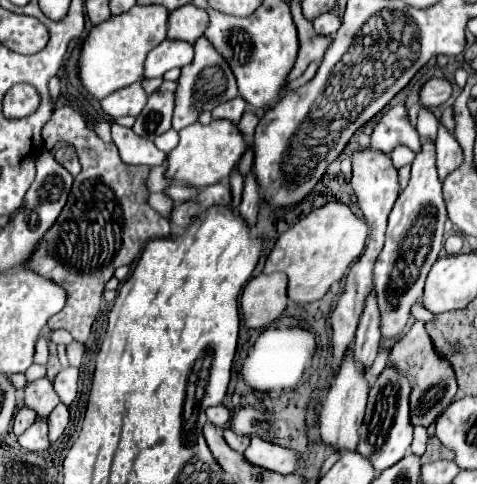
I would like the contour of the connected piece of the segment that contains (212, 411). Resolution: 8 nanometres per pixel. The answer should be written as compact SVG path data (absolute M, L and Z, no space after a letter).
M223 404L207 408L205 414L207 414L207 420L209 420L211 424L215 424L215 426L221 426L221 428L223 428L223 426L227 426L227 422L229 422L229 410L227 410Z

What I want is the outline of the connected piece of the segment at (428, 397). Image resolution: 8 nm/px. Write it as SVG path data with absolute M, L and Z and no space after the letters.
M415 322L411 330L391 348L387 364L407 372L407 380L411 380L411 424L427 428L437 420L439 412L443 412L451 404L457 392L457 380L451 364L435 352L423 322Z

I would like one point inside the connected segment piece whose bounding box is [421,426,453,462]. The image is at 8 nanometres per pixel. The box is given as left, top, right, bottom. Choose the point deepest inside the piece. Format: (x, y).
(434, 451)

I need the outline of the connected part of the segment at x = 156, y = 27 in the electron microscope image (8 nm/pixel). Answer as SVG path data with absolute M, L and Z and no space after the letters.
M133 6L129 12L93 26L81 44L81 56L77 64L81 86L91 96L101 100L115 90L121 90L133 82L141 82L147 52L167 38L167 18L169 12L161 6Z

